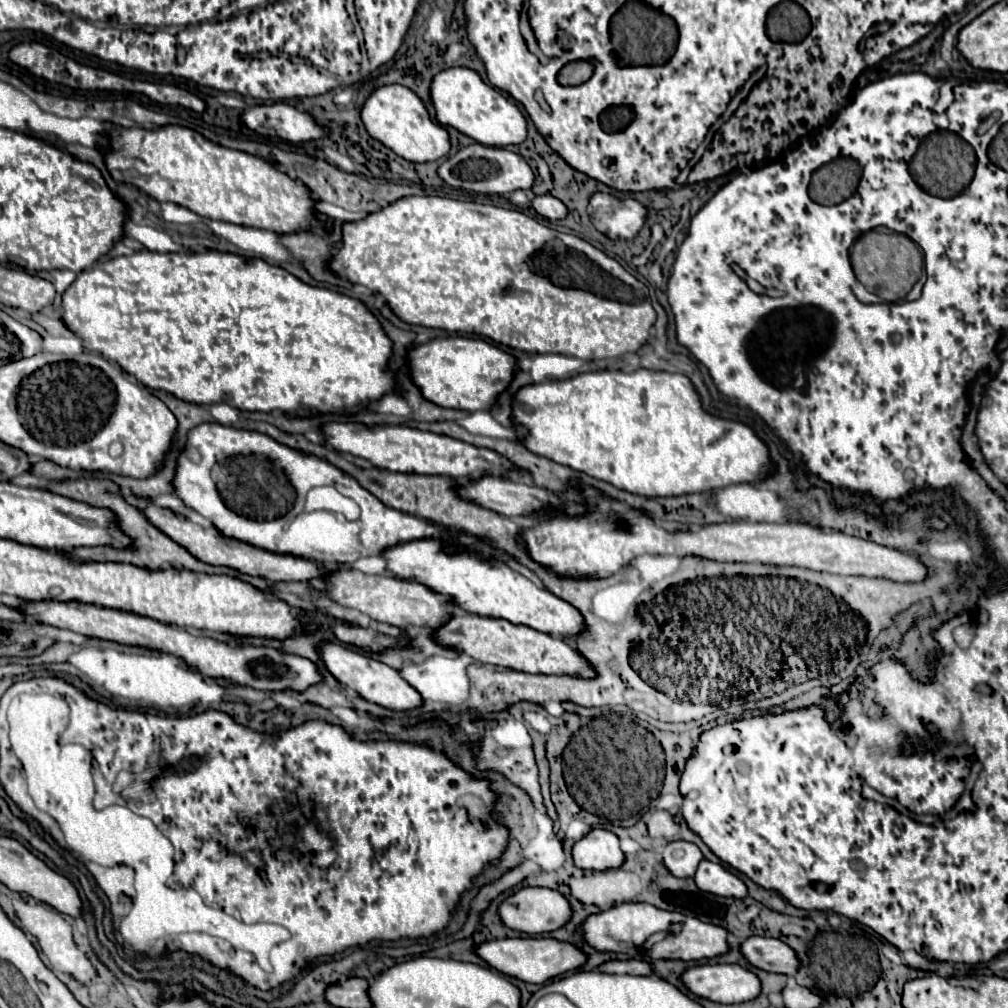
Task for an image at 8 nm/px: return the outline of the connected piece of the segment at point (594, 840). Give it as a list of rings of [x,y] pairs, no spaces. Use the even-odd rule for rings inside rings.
[[[593,829],[573,847],[573,861],[579,869],[607,871],[625,863],[625,853],[619,847],[619,837],[607,829]]]

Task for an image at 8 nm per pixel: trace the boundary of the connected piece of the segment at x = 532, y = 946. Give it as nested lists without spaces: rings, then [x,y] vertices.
[[[525,937],[525,939],[497,939],[497,941],[487,941],[487,943],[481,943],[477,947],[477,955],[481,959],[485,959],[491,967],[495,967],[497,971],[505,973],[505,975],[511,975],[511,977],[517,977],[525,983],[537,983],[537,985],[543,985],[545,981],[553,979],[553,977],[559,977],[567,971],[573,971],[573,969],[579,969],[587,963],[587,955],[571,945],[571,943],[565,943],[565,941],[555,941],[555,939],[533,939],[533,937]]]

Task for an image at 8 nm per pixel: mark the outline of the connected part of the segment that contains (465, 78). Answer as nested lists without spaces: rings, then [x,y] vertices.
[[[451,67],[433,77],[431,83],[433,107],[441,125],[451,125],[467,137],[491,147],[519,145],[527,139],[527,121],[519,107],[505,99],[497,89],[483,83],[477,71],[467,67]]]

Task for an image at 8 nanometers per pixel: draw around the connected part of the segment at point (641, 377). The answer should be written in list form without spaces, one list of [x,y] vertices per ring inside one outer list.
[[[637,369],[633,373],[625,373],[625,371],[589,371],[589,373],[579,373],[571,379],[565,381],[543,381],[543,383],[531,383],[521,387],[511,403],[511,421],[519,427],[525,429],[525,435],[521,439],[521,445],[527,447],[531,453],[547,457],[555,463],[567,465],[575,471],[581,471],[589,477],[607,481],[611,485],[615,485],[617,489],[635,493],[635,495],[643,495],[643,497],[671,497],[671,495],[685,495],[685,493],[701,493],[701,491],[709,491],[715,487],[727,487],[727,485],[735,485],[735,483],[751,483],[755,479],[765,477],[765,473],[771,469],[769,463],[769,453],[767,447],[757,439],[757,435],[753,433],[751,427],[743,425],[743,423],[733,423],[733,421],[725,421],[713,415],[707,415],[701,409],[699,397],[691,385],[691,381],[681,375],[681,373],[669,373],[669,371],[653,371],[653,369]]]

